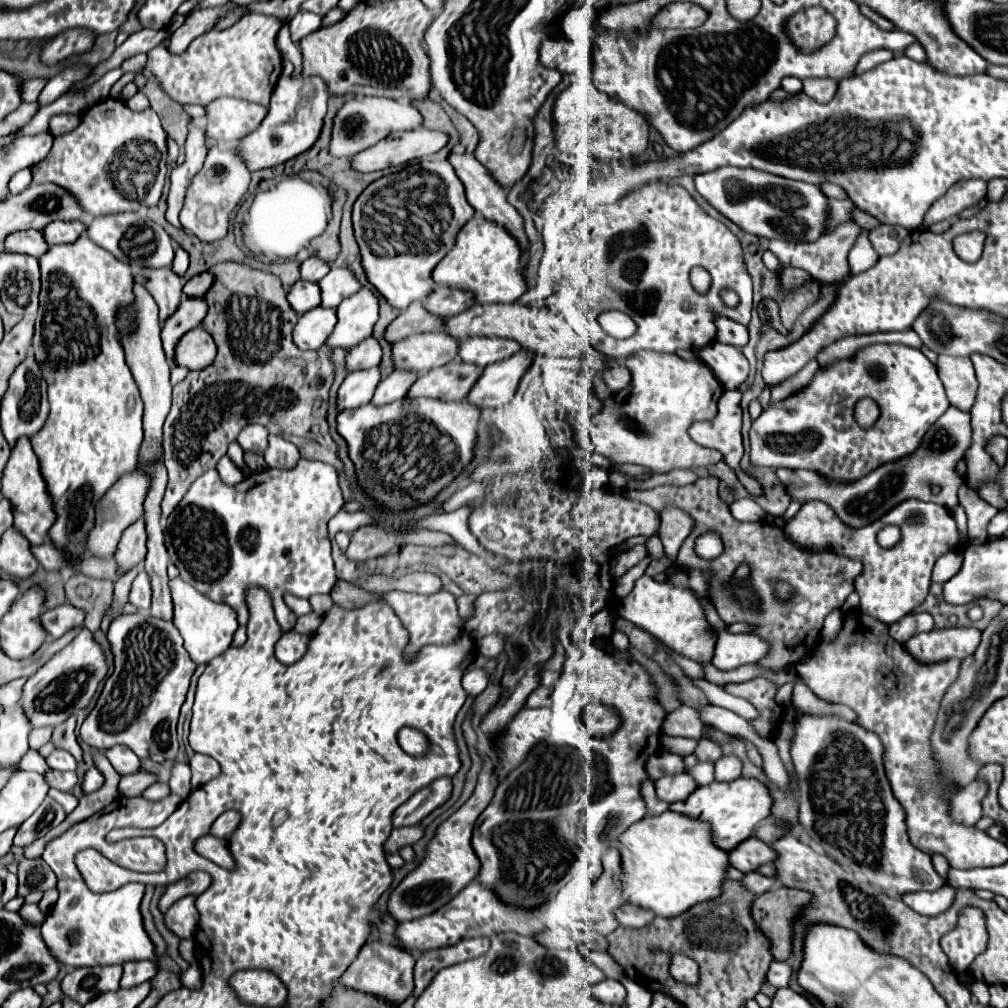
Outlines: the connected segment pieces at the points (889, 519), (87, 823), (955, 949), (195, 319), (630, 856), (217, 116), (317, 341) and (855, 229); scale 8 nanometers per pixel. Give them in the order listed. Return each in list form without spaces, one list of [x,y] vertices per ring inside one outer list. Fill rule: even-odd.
[[[910,499],[900,503],[868,527],[850,529],[834,515],[834,511],[826,503],[810,501],[802,505],[798,515],[784,527],[784,531],[794,543],[798,543],[804,549],[824,551],[830,545],[834,553],[860,559],[864,563],[864,571],[856,577],[854,583],[860,595],[860,609],[884,623],[894,623],[924,601],[930,587],[930,573],[934,561],[952,549],[960,549],[958,529],[954,525],[956,523],[946,507]],[[884,525],[898,525],[902,531],[902,541],[894,549],[882,549],[876,541],[876,533]],[[910,549],[912,555],[908,555]]]
[[[168,795],[160,801],[146,801],[142,797],[118,797],[108,811],[96,813],[88,819],[74,823],[64,835],[54,837],[46,843],[42,859],[58,877],[58,891],[60,897],[46,915],[46,921],[40,927],[42,939],[46,947],[50,947],[50,955],[58,959],[60,965],[66,967],[86,967],[86,965],[114,965],[126,961],[140,961],[140,959],[154,959],[154,945],[148,939],[142,927],[140,915],[140,901],[144,897],[144,885],[128,883],[118,891],[112,893],[92,893],[84,883],[74,857],[84,849],[96,849],[102,853],[106,847],[106,831],[116,827],[158,827],[162,821],[168,819],[172,811],[178,807],[178,797]]]
[[[967,907],[959,915],[956,929],[940,939],[942,951],[948,955],[954,971],[964,973],[968,965],[987,947],[988,934],[985,917],[978,908]]]
[[[184,297],[178,311],[166,319],[162,329],[162,349],[168,357],[168,361],[174,359],[174,347],[180,341],[184,333],[198,327],[202,319],[206,317],[206,299],[204,297]]]
[[[666,811],[658,817],[644,817],[642,821],[634,823],[620,837],[620,855],[622,855],[622,871],[620,871],[618,883],[628,903],[648,907],[658,917],[680,915],[690,907],[694,907],[696,903],[704,903],[722,895],[722,883],[726,879],[726,869],[730,867],[728,853],[716,847],[712,841],[710,823],[698,821],[680,813],[672,813],[672,811]]]
[[[222,97],[212,101],[208,107],[208,127],[206,135],[218,141],[238,141],[258,129],[268,109],[260,103],[250,103],[242,99]]]
[[[314,307],[300,315],[294,327],[294,343],[300,349],[320,349],[336,323],[336,309]]]
[[[850,221],[850,223],[838,225],[838,229],[834,229],[832,233],[822,235],[822,239],[818,239],[816,243],[788,243],[784,239],[770,239],[768,249],[782,261],[782,271],[792,265],[792,267],[800,267],[808,271],[818,283],[836,283],[850,275],[846,257],[850,253],[850,247],[854,247],[860,233],[862,233],[862,227]]]

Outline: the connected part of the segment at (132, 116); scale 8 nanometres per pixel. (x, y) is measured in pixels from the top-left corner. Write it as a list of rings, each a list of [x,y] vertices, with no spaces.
[[[108,97],[86,109],[74,131],[54,137],[50,155],[32,167],[32,183],[58,183],[66,187],[78,199],[82,211],[92,217],[128,211],[128,201],[146,203],[152,189],[162,191],[168,163],[166,137],[152,107],[132,111],[122,99]]]

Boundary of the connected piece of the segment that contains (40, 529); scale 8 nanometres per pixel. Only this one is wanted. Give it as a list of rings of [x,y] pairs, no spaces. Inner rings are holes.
[[[28,437],[18,439],[18,443],[12,447],[12,455],[4,467],[2,495],[10,499],[14,505],[14,527],[22,531],[32,545],[42,545],[48,539],[48,531],[54,525],[56,515],[54,515],[54,503],[50,499],[46,481],[42,479],[42,473],[40,473],[40,461]]]

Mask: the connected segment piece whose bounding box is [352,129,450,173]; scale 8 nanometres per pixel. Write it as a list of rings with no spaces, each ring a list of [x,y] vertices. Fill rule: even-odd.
[[[414,129],[400,135],[390,135],[378,145],[358,153],[352,159],[356,171],[372,173],[384,171],[396,165],[404,165],[412,159],[420,159],[424,155],[432,155],[446,147],[450,141],[448,133],[430,131],[430,129]]]

